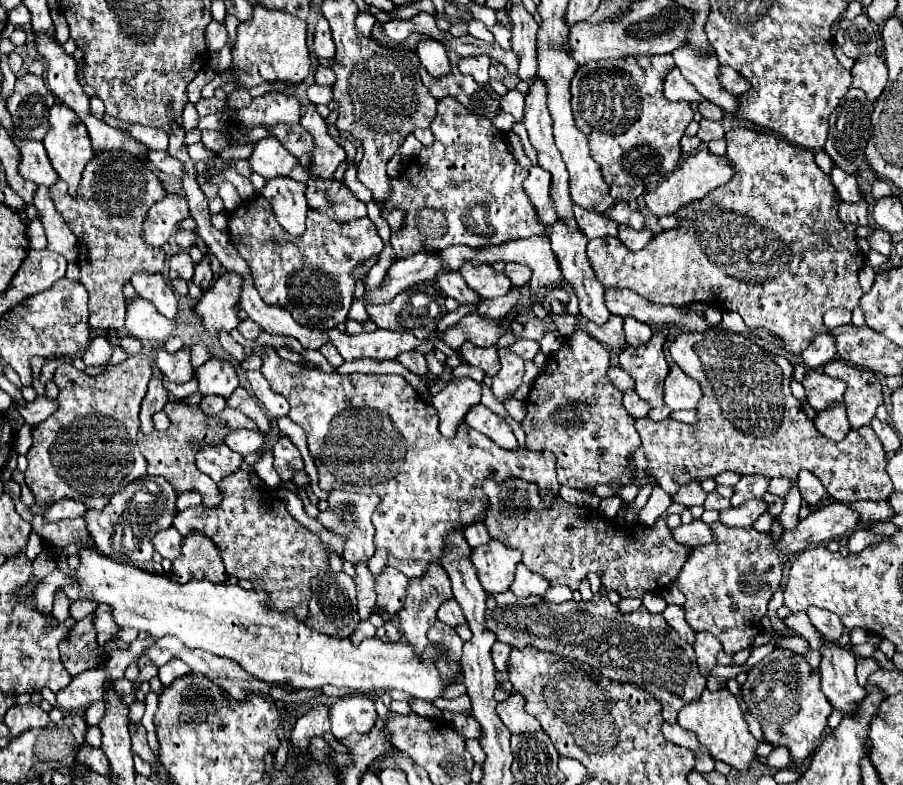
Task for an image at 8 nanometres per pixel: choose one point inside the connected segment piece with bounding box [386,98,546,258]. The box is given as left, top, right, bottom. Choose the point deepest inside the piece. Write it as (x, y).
(468, 181)

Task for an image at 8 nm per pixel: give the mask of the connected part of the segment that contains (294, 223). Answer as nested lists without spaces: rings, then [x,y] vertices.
[[[278,176],[272,180],[266,180],[266,186],[262,188],[262,196],[272,204],[274,214],[280,222],[280,226],[298,236],[306,230],[306,212],[308,204],[304,198],[304,184],[296,182],[286,176]]]

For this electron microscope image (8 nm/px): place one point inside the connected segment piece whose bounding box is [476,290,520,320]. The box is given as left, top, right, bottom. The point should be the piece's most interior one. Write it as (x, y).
(495, 309)

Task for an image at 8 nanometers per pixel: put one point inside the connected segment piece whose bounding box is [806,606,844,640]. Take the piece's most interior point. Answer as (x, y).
(829, 624)

